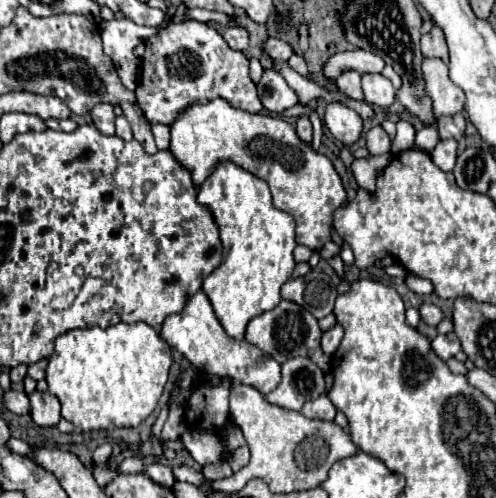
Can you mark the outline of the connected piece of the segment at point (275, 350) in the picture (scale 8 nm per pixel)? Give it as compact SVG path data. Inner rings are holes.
M282 300L276 308L256 316L246 328L246 342L260 348L268 356L272 356L276 362L284 364L286 360L296 358L296 356L308 356L314 364L318 364L324 372L328 372L330 358L320 348L320 336L322 336L322 330L318 326L318 320L306 308L290 300Z

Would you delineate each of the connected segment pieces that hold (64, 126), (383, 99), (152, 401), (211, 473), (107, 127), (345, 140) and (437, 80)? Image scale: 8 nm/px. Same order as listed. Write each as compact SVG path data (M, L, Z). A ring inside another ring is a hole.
M52 118L52 120L48 120L46 124L48 124L48 128L52 128L52 130L62 130L62 132L74 132L74 130L78 128L78 124L76 124L74 120L70 120L70 118L68 118L68 120L54 120L54 118Z
M382 74L376 76L362 76L362 88L364 88L364 100L372 106L384 108L388 110L394 102L394 86L388 78L384 78Z
M120 322L116 326L108 326L106 330L76 328L62 334L56 340L56 352L50 356L48 362L46 382L48 392L54 394L62 404L62 418L72 422L82 432L112 430L122 426L138 426L152 414L166 386L170 366L172 366L172 350L164 340L160 340L160 334L152 326L144 322L134 324Z
M216 462L216 464L208 464L204 466L204 476L210 480L220 480L226 476L232 476L232 468L228 466L228 462Z
M96 104L92 110L90 110L90 116L92 116L92 122L94 126L106 134L106 136L112 136L114 134L114 108L110 104Z
M332 102L328 104L326 118L324 118L330 134L346 146L352 146L362 136L362 118L344 104Z
M424 58L422 72L426 80L426 92L432 98L436 116L454 116L462 112L466 96L456 84L452 84L448 76L448 66L442 60Z

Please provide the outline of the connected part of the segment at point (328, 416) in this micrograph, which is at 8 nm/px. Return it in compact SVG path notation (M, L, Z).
M326 394L318 396L316 400L308 400L302 410L300 410L306 418L318 418L318 420L328 420L332 422L334 416L336 416L336 408L334 404L330 402L330 398Z

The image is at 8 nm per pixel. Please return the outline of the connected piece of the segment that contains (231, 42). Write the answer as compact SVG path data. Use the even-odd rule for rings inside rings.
M230 26L230 28L224 32L224 40L228 42L228 46L230 46L232 50L246 52L246 48L248 48L248 32L246 32L242 26Z

